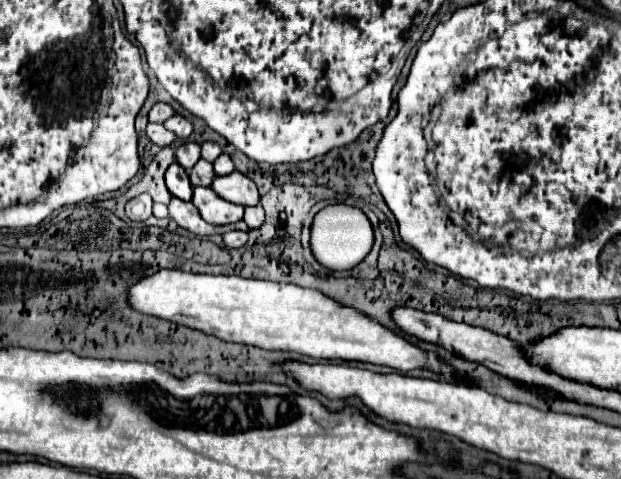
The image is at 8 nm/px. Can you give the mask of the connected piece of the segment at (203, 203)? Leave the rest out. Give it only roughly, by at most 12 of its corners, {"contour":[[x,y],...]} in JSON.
{"contour":[[197,186],[193,204],[203,220],[231,224],[243,206],[223,200],[211,188]]}

